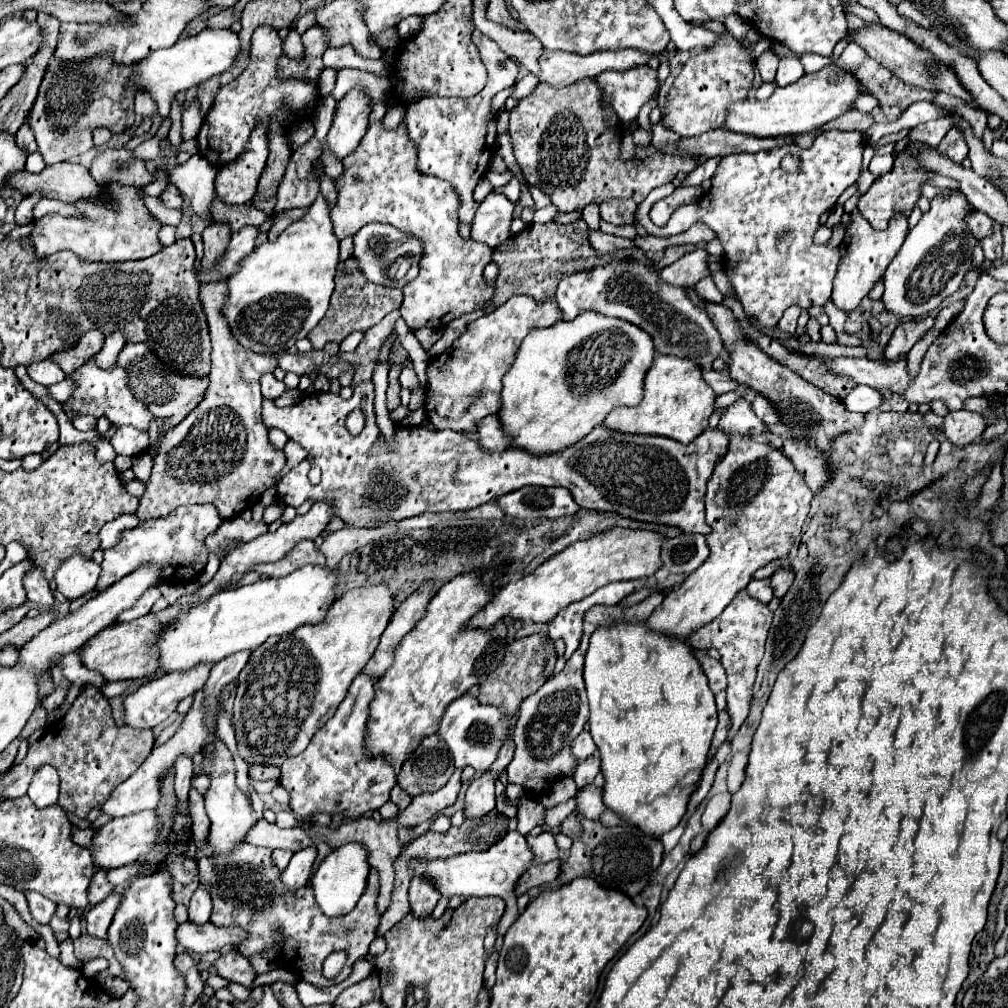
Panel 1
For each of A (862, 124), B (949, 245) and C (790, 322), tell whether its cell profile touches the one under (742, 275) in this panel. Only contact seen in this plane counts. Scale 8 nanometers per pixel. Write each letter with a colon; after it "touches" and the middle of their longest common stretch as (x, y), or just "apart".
A: touches (841, 130)
B: apart
C: touches (787, 310)

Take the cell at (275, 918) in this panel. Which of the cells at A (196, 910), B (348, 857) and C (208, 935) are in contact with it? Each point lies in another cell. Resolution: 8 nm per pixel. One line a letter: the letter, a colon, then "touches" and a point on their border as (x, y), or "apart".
A: touches (210, 897)
B: touches (345, 913)
C: touches (231, 925)

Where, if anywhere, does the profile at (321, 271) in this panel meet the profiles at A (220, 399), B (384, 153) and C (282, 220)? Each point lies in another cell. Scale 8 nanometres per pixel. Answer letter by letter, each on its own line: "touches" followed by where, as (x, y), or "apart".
A: touches (230, 328)
B: touches (332, 226)
C: touches (289, 225)

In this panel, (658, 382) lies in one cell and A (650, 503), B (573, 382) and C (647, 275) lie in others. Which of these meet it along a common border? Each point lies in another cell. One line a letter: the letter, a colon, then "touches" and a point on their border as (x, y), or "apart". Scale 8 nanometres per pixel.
A: touches (653, 435)
B: touches (641, 397)
C: touches (681, 358)

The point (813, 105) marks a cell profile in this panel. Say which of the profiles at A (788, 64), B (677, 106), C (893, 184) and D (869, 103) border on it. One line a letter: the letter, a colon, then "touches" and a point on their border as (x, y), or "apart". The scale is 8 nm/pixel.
A: touches (792, 82)
B: touches (728, 106)
C: apart
D: touches (853, 102)

